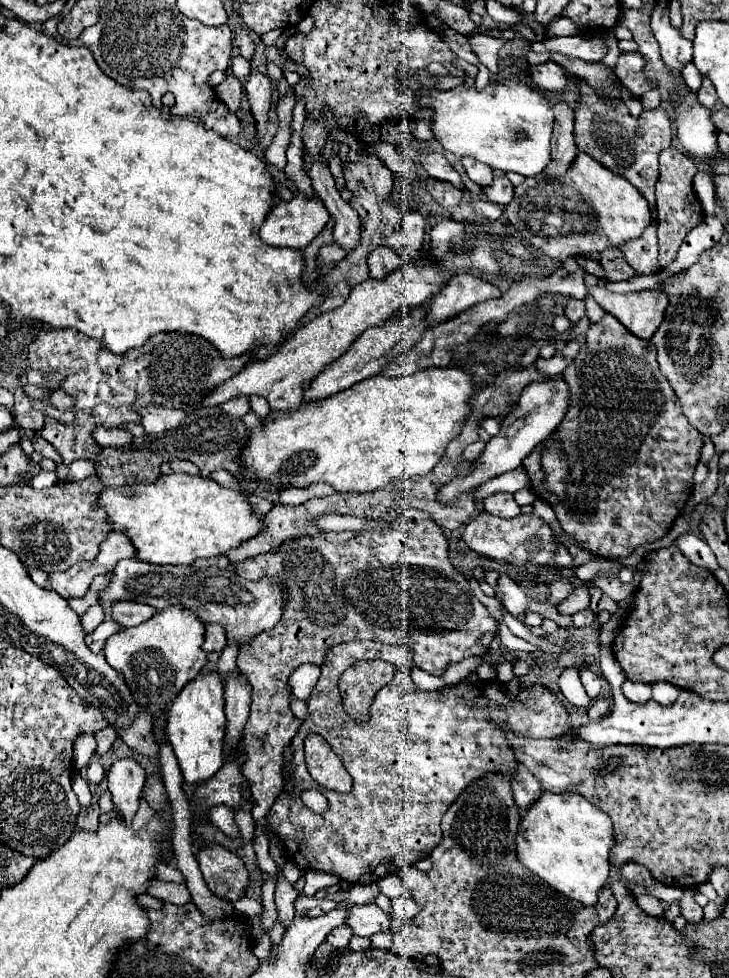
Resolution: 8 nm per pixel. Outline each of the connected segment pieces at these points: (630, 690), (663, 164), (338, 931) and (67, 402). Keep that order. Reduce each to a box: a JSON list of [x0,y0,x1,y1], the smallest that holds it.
[[622,681,652,703],[656,147,704,269],[326,927,354,949],[50,391,74,409]]

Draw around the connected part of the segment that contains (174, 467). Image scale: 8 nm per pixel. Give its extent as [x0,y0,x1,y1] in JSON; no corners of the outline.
[161,461,198,476]

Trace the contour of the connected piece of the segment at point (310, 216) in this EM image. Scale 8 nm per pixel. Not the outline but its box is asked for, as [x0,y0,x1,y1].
[260,195,330,249]

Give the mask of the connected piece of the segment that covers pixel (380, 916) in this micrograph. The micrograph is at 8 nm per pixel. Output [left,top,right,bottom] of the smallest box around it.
[348,905,392,937]

